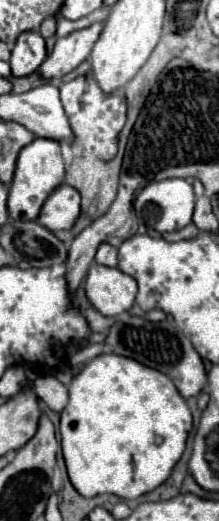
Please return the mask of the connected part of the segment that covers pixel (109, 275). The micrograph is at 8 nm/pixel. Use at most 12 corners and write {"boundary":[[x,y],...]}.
{"boundary":[[92,264],[86,296],[104,316],[128,312],[136,280]]}

